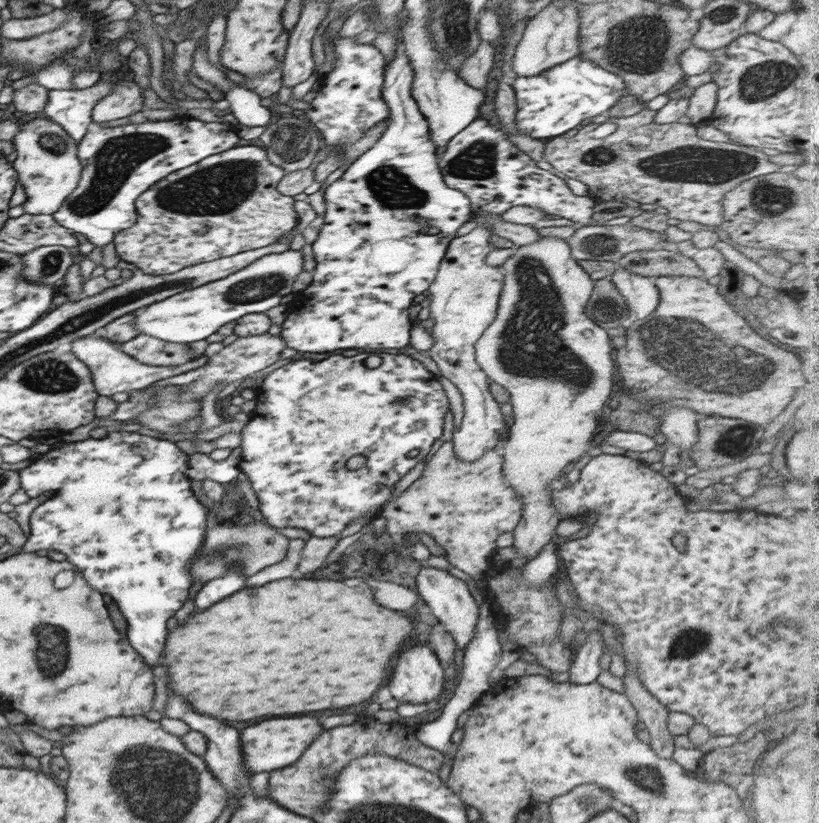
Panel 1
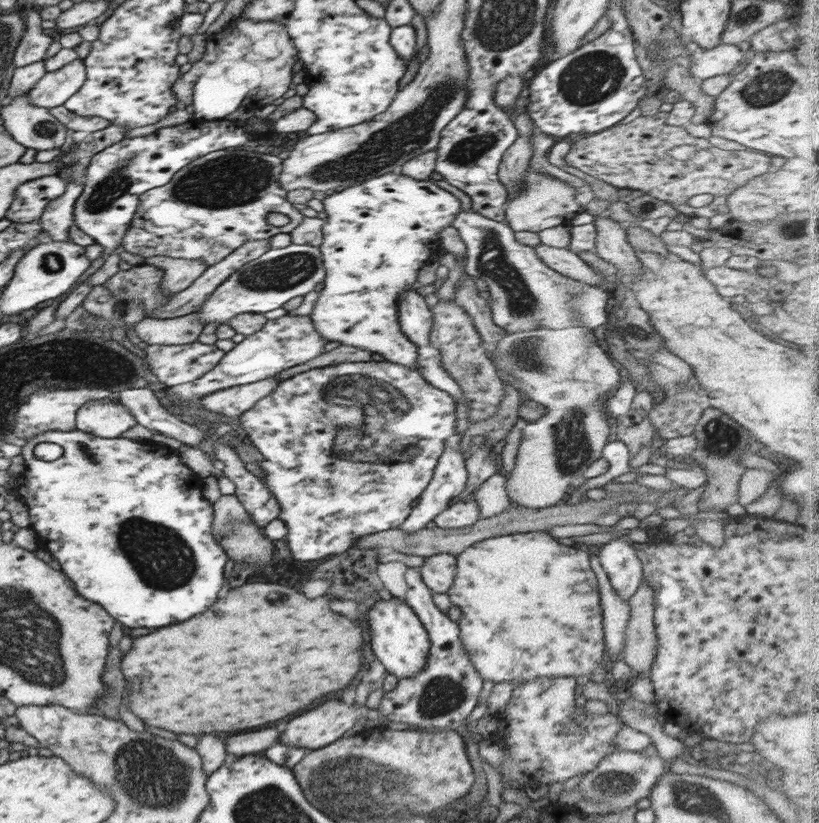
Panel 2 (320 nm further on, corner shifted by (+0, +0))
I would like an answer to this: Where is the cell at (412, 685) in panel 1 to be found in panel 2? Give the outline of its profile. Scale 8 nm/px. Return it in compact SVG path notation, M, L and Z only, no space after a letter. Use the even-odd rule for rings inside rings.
M385 593L381 598L377 598L374 608L370 610L368 622L370 622L370 634L372 634L372 652L376 658L385 666L389 674L394 674L399 679L416 676L420 670L426 666L427 656L431 647L431 642L418 615L412 607L398 597L392 597Z

